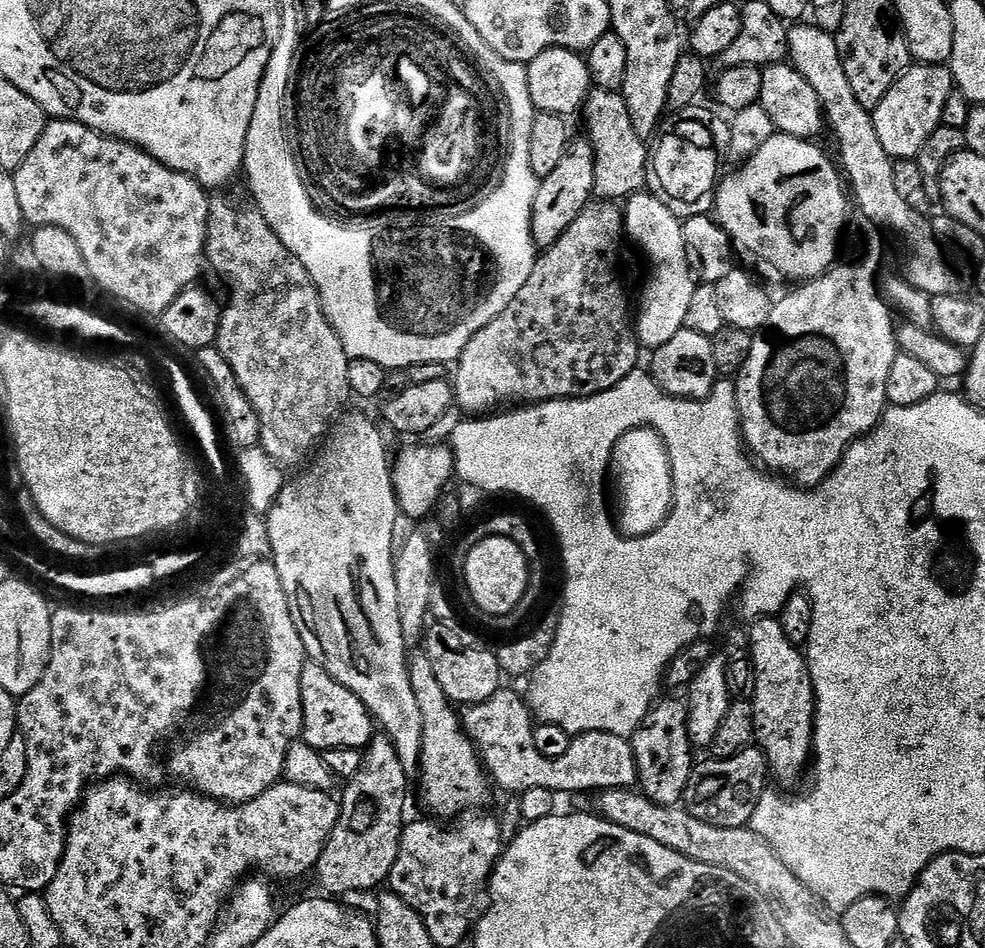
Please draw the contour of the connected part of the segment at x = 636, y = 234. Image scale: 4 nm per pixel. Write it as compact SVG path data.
M645 190L628 197L622 211L627 239L633 240L652 263L652 277L640 296L640 312L638 308L634 327L641 345L645 349L655 350L666 346L674 334L684 329L686 309L690 306L690 298L694 296L698 280L694 275L694 264L690 259L681 217L676 217L669 205Z

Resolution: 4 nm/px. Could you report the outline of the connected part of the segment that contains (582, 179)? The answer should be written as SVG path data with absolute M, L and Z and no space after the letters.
M587 138L573 139L568 145L562 162L548 176L541 179L538 194L534 198L532 211L532 237L537 245L549 248L570 230L570 222L582 214L582 210L590 203L594 196L594 166L596 165L596 151Z

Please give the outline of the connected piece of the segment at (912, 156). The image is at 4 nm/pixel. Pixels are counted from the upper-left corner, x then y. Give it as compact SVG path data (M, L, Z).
M913 63L900 77L894 86L878 102L878 106L871 109L874 130L878 130L878 138L890 154L893 161L915 160L920 155L922 146L926 146L926 138L938 130L946 110L946 98L954 90L951 67L943 64Z

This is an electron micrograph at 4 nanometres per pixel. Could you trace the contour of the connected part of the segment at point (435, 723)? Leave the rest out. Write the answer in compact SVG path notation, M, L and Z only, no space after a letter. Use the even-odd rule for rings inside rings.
M418 650L411 655L408 665L410 686L414 686L414 698L422 710L424 733L420 751L420 796L436 818L456 818L469 810L480 810L485 807L490 789L490 777L480 762L476 747L464 733L464 726L457 709L448 695L438 686L434 678L434 666L425 651Z

